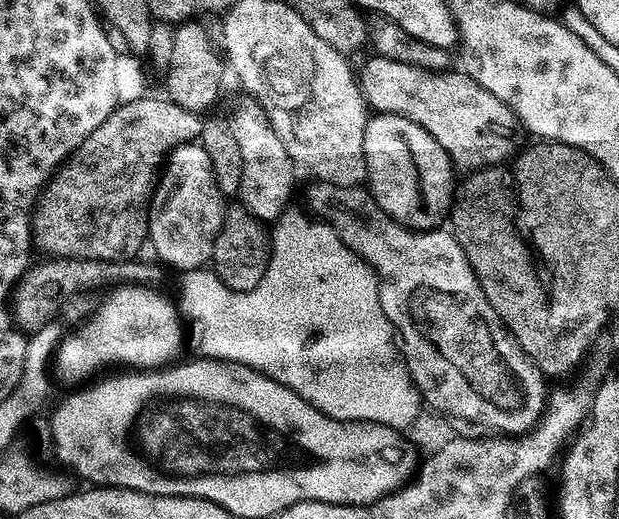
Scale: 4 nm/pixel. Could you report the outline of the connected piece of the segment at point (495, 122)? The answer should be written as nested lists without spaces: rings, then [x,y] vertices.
[[[373,54],[371,58],[358,67],[358,82],[360,92],[364,94],[364,99],[373,112],[406,117],[406,121],[422,125],[422,129],[426,129],[426,133],[430,133],[430,137],[434,137],[434,141],[438,141],[438,145],[446,149],[453,164],[457,168],[464,167],[465,172],[501,162],[504,139],[496,131],[517,130],[518,124],[512,110],[502,105],[502,101],[498,101],[494,93],[486,93],[486,89],[482,89],[478,81],[474,81],[460,69],[449,69],[445,72],[427,71],[414,65],[402,65],[402,61],[390,61],[378,54]]]

